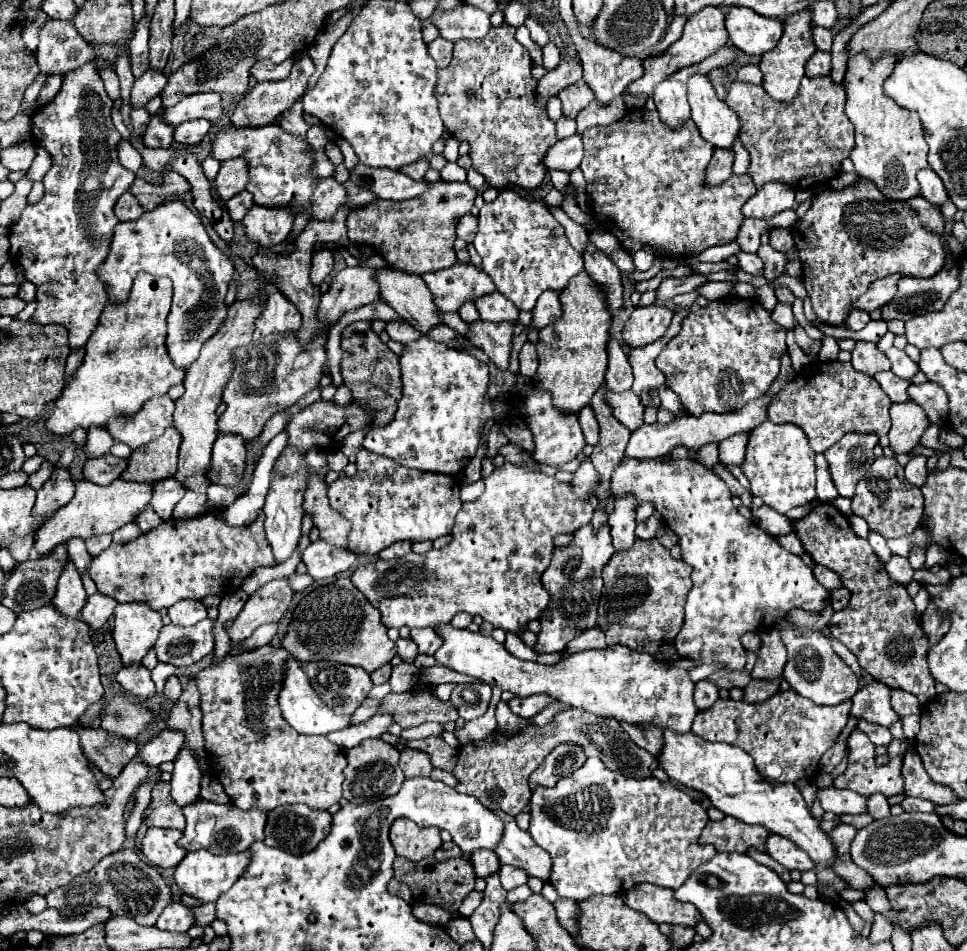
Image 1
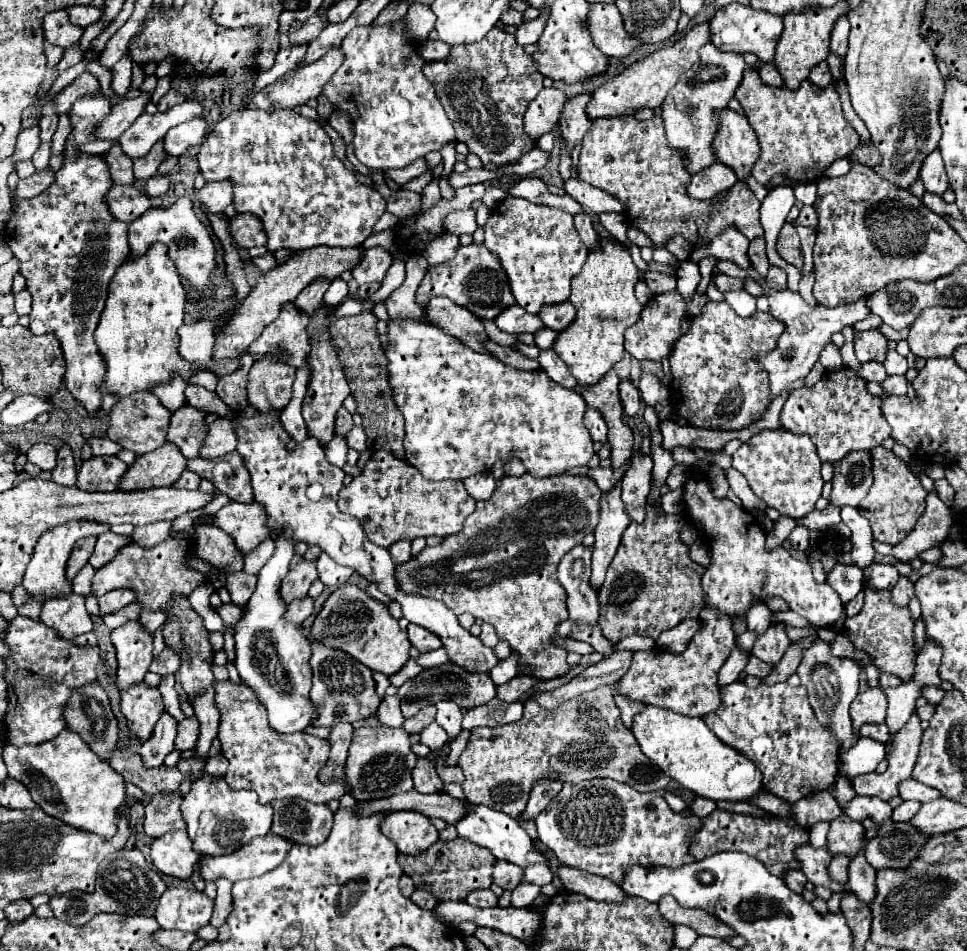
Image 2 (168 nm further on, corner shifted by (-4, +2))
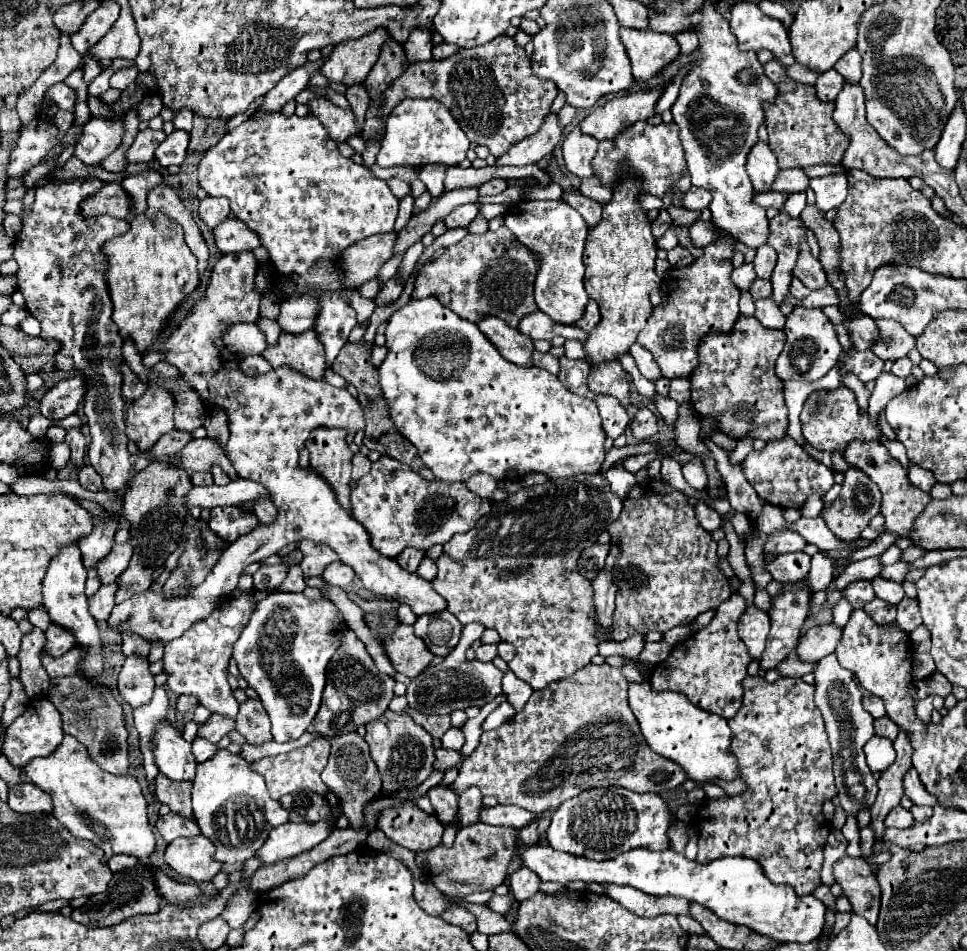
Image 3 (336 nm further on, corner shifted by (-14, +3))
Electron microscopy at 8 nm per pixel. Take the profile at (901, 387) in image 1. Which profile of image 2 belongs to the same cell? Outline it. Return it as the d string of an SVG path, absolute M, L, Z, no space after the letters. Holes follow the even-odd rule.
M866 362L858 374L864 378L864 380L870 380L870 382L884 382L884 378L888 376L884 366L880 362Z

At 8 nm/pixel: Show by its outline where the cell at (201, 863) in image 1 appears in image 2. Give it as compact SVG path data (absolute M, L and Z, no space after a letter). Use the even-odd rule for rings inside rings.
M268 832L266 836L252 838L252 842L248 842L246 846L242 846L240 850L236 850L232 854L226 854L220 858L208 858L208 854L202 856L198 862L198 872L204 882L218 882L220 878L226 878L230 882L238 882L244 878L256 878L256 876L262 876L262 874L274 870L276 866L280 866L286 852L290 850L290 846L292 846L292 842L288 842L286 838L278 838L276 834Z

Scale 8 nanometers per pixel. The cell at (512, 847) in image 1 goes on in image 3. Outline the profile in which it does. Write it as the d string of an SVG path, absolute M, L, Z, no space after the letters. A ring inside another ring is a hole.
M606 885L606 895L640 917L658 917L664 913L690 915L690 903L692 903L682 897L646 895L634 887L626 887L626 885L622 885L622 887L620 885Z

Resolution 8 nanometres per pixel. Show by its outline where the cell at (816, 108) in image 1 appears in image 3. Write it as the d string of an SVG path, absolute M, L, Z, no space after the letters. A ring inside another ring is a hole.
M776 59L764 65L766 75L778 85L780 95L774 103L766 105L766 127L770 135L770 149L778 157L780 169L802 169L808 165L838 165L848 147L848 137L832 121L834 103L824 103L816 97L814 85L798 85L786 77L786 67Z

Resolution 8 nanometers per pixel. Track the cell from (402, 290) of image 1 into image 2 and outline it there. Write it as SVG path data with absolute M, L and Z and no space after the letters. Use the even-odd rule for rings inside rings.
M430 298L428 306L424 306L424 316L434 326L440 326L446 332L452 332L462 344L476 352L486 352L482 346L488 336L484 332L482 322L462 306L456 306L448 298Z

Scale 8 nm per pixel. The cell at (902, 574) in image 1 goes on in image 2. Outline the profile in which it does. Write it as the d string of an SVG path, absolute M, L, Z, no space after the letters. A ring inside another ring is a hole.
M900 576L896 586L892 588L892 602L898 606L906 606L914 596L914 582L908 576Z

